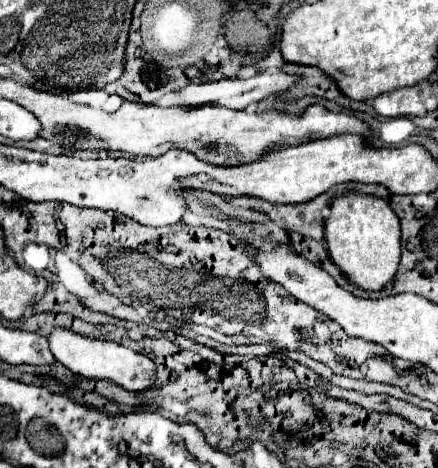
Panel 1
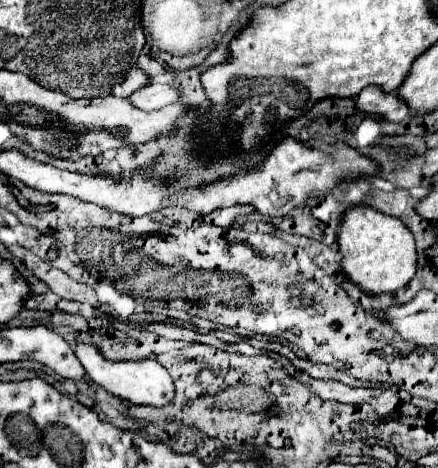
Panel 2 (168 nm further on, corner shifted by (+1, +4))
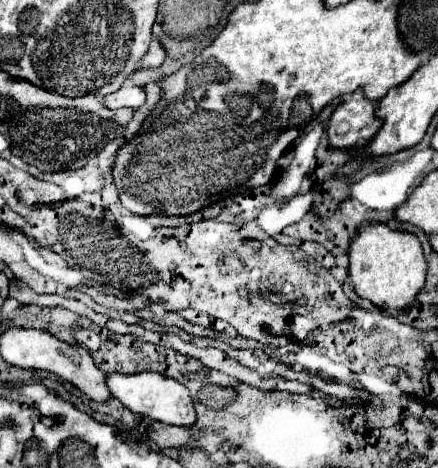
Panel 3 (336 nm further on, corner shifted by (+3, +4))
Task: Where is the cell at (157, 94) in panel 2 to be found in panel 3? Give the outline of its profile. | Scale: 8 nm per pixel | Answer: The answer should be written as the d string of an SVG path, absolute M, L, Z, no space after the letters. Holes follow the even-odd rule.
M123 85L115 93L105 97L105 105L109 109L119 109L119 107L135 107L139 109L145 103L145 91L137 85Z

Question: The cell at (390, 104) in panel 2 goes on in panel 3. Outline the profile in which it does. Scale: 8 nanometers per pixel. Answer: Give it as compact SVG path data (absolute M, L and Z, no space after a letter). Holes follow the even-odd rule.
M357 89L355 93L347 95L343 103L333 111L329 127L327 127L327 137L333 147L341 147L341 149L355 147L355 145L363 145L359 141L371 141L381 127L383 127L383 119L379 119L375 113L375 101L367 99L365 93Z

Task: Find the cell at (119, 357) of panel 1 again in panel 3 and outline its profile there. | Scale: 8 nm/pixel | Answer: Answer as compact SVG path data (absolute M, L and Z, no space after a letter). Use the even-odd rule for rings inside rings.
M143 371L143 373L105 373L105 383L115 399L119 399L127 409L147 415L155 421L167 423L167 425L193 425L197 415L189 397L189 391L179 381L165 377L155 371Z

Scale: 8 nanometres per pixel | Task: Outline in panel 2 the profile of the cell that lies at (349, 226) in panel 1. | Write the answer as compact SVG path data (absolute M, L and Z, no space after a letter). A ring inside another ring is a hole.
M359 205L345 213L339 231L339 251L343 255L343 271L349 281L371 295L389 293L409 285L417 273L417 251L413 233L397 219L375 211L373 207Z

